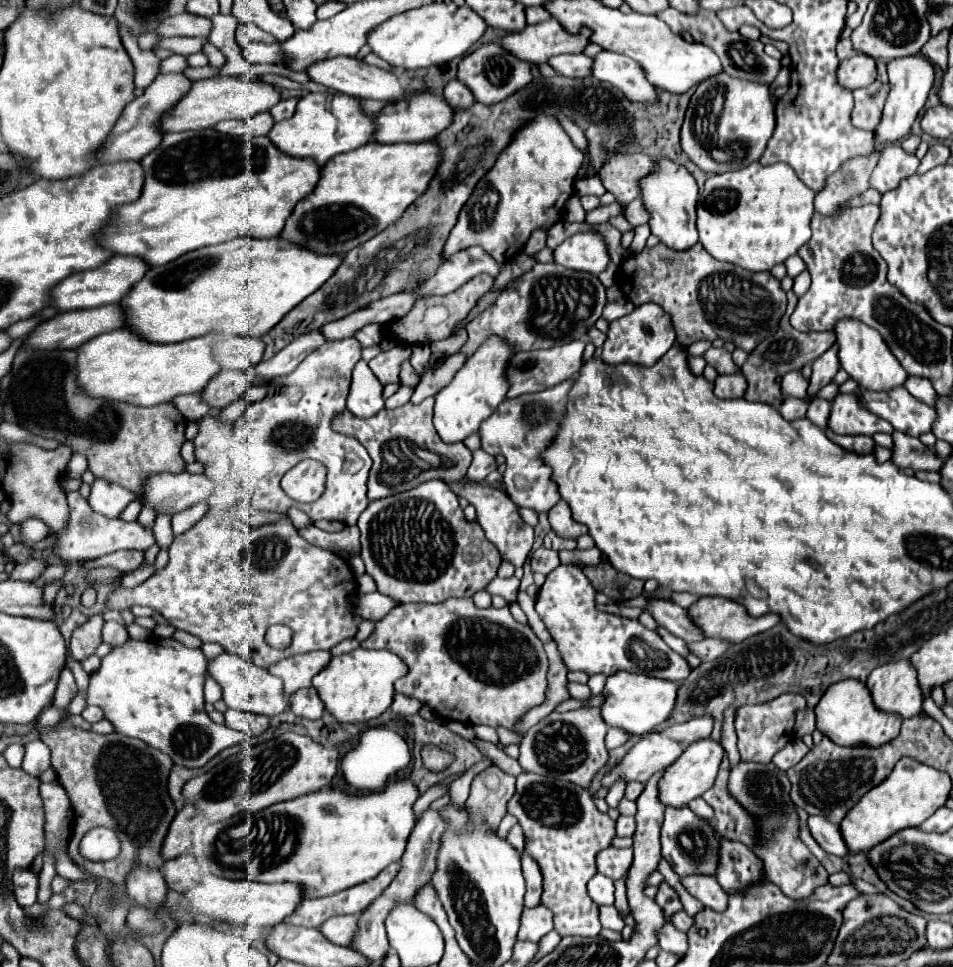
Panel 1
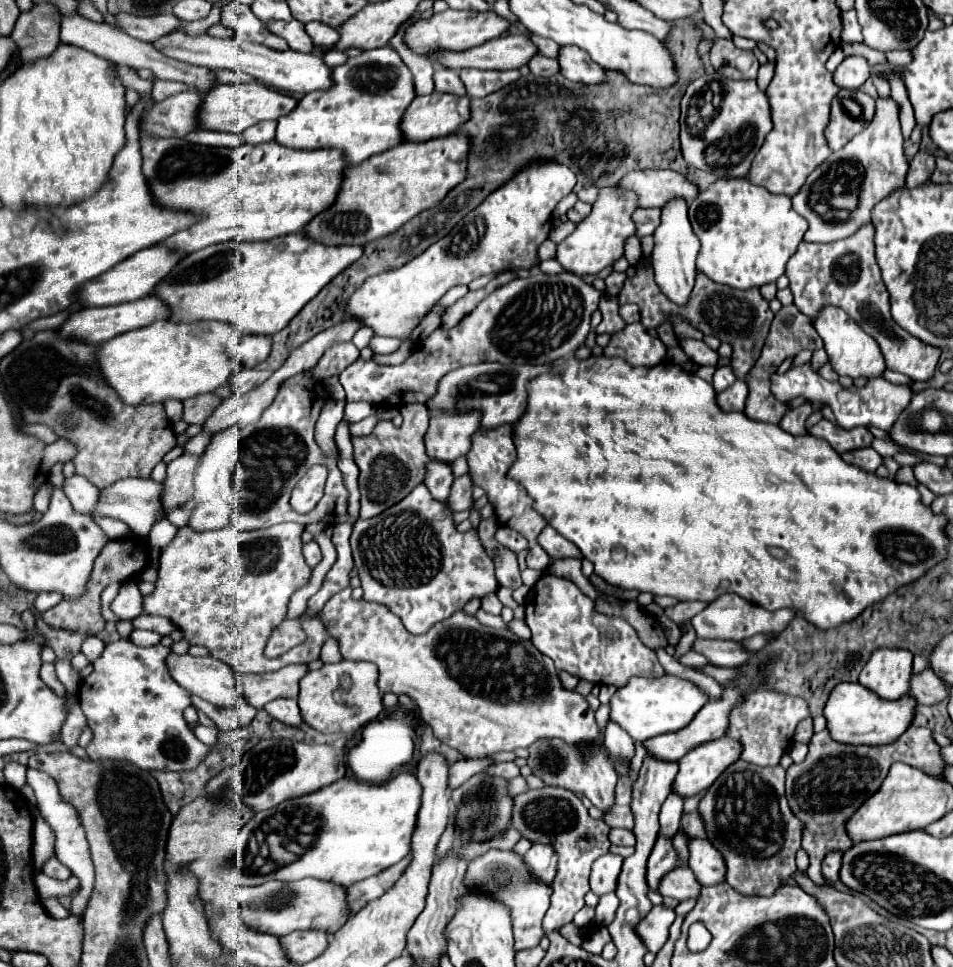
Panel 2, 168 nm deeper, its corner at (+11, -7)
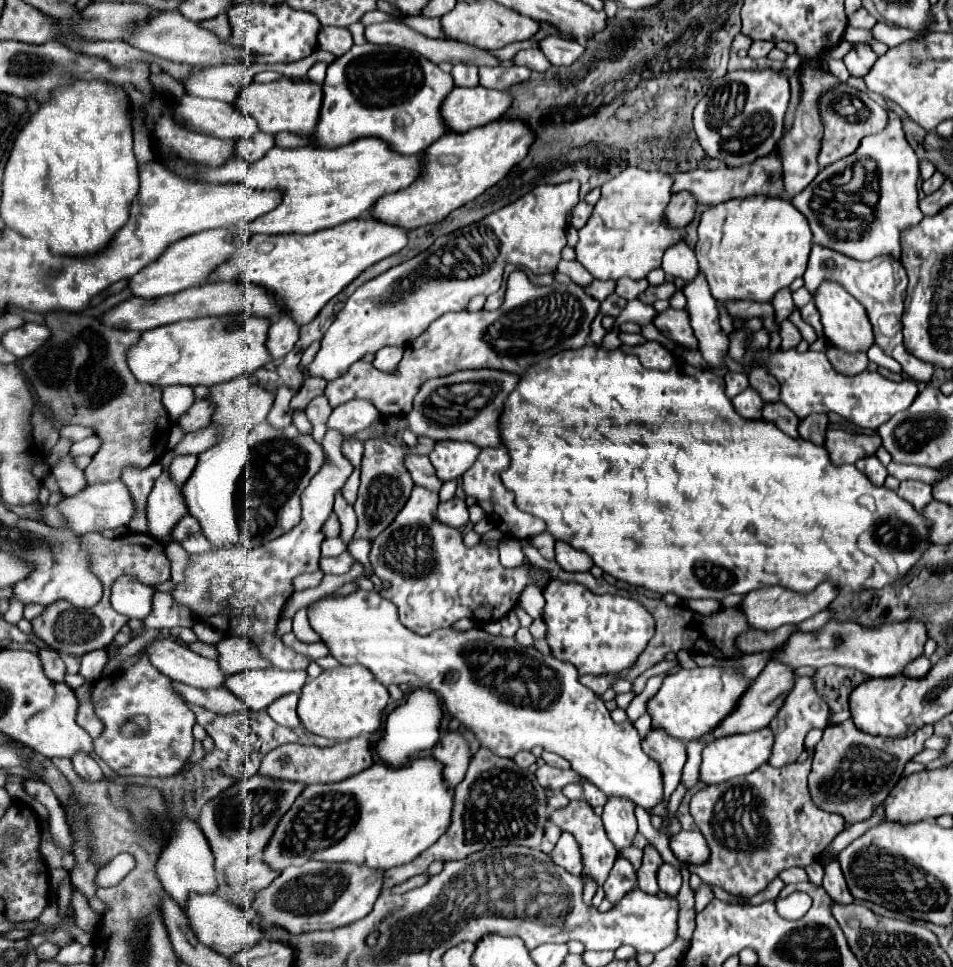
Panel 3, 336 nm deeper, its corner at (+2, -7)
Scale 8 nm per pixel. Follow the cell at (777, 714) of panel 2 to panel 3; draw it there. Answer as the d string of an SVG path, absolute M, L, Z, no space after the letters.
M794 677L792 691L786 695L782 707L778 709L776 717L770 721L768 729L774 733L774 745L772 745L772 755L768 763L772 767L784 767L790 765L798 759L798 755L804 751L804 737L812 727L826 727L828 725L828 705L824 699L816 695L816 689L812 687L810 677Z

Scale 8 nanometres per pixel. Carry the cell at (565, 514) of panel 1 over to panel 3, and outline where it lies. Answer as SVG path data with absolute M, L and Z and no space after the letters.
M556 541L556 563L564 571L588 571L594 565L588 553L578 551L564 541Z

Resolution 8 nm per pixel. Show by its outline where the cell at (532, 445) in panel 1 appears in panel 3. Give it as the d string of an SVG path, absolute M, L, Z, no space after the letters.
M504 445L500 447L486 447L480 451L476 463L462 475L462 489L466 495L474 495L480 503L480 507L486 511L486 517L488 521L498 527L506 537L512 537L512 539L528 539L528 537L536 537L540 535L542 531L546 531L546 525L542 519L536 519L534 515L530 513L524 513L516 507L514 503L514 495L512 491L508 491L504 485L502 485L502 479L500 479L500 473L510 465L510 455L508 455L508 449Z

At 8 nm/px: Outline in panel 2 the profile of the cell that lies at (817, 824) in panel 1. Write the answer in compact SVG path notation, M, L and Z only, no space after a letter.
M831 851L823 859L823 877L825 877L827 883L839 881L839 867L841 867L841 853L839 851Z

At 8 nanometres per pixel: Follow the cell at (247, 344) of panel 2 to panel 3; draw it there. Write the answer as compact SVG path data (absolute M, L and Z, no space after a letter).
M288 315L276 319L270 329L268 329L268 339L266 339L266 349L272 355L272 359L280 359L286 353L292 351L294 343L298 341L298 329Z

